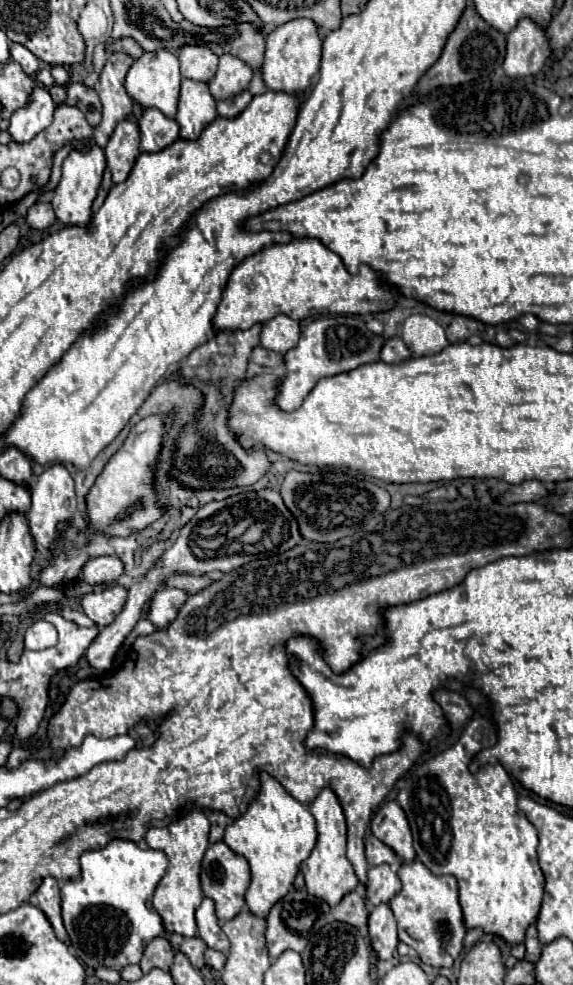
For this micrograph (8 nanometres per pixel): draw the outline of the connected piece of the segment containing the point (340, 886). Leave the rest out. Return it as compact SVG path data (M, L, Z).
M328 787L322 789L320 795L314 799L314 803L310 805L310 813L316 819L318 841L316 841L316 847L310 853L310 857L302 863L300 871L306 879L306 891L312 897L326 901L330 907L336 907L342 901L342 897L346 893L354 891L360 883L354 873L352 863L346 857L346 819L344 819L342 807L340 807L334 791L330 791Z

